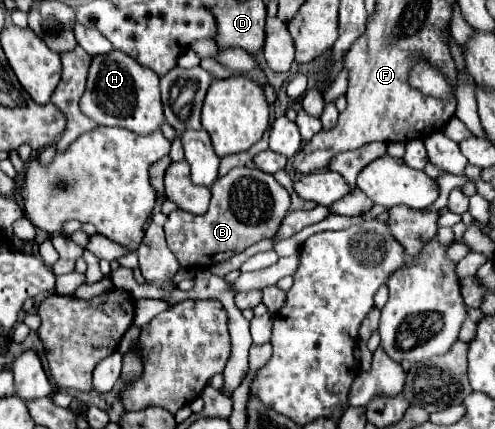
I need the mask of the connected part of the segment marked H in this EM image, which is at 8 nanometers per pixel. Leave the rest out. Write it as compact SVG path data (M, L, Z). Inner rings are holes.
M114 50L110 54L96 54L88 70L80 110L100 126L120 126L138 134L154 132L164 120L158 82L160 78L150 68L138 64L132 56L126 56L126 52Z

